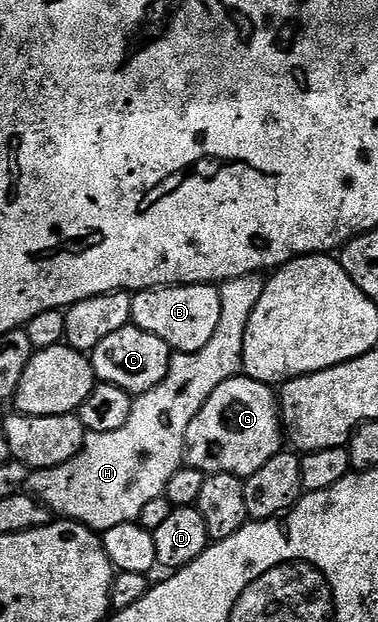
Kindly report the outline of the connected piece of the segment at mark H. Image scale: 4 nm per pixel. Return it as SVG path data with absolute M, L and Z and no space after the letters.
M256 273L222 284L219 287L221 321L217 321L217 329L209 340L209 345L205 345L205 349L197 349L197 353L172 354L171 368L169 373L165 373L165 381L143 395L134 396L129 421L125 421L117 433L86 432L81 449L69 461L49 469L32 470L28 474L26 494L45 504L56 516L72 519L74 523L83 523L96 533L113 529L113 525L136 522L141 509L145 509L149 501L164 498L169 477L173 477L173 473L184 466L187 434L193 417L201 413L201 405L209 401L217 385L225 385L225 381L234 379L242 372L245 329L249 325L253 309L257 309L257 301L261 301L264 282L264 276Z

